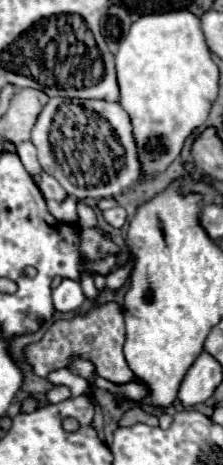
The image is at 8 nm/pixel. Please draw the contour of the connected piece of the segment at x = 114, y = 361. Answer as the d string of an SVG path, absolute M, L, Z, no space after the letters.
M105 302L99 306L91 306L85 314L77 314L69 320L55 320L49 330L43 334L39 342L27 344L23 354L25 362L31 366L35 376L45 378L51 370L67 368L71 356L85 356L93 360L97 374L111 380L111 382L129 382L133 374L123 356L123 342L125 342L125 324L123 324L123 308L117 302Z

